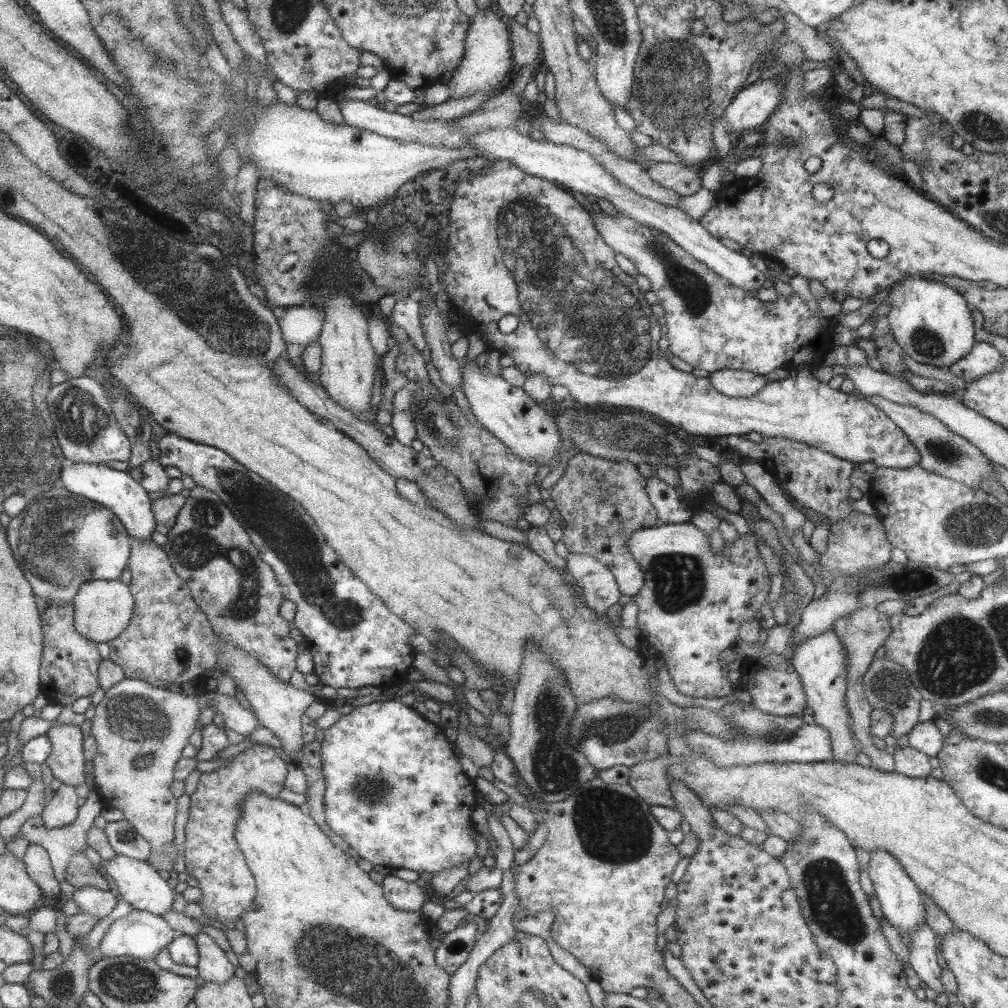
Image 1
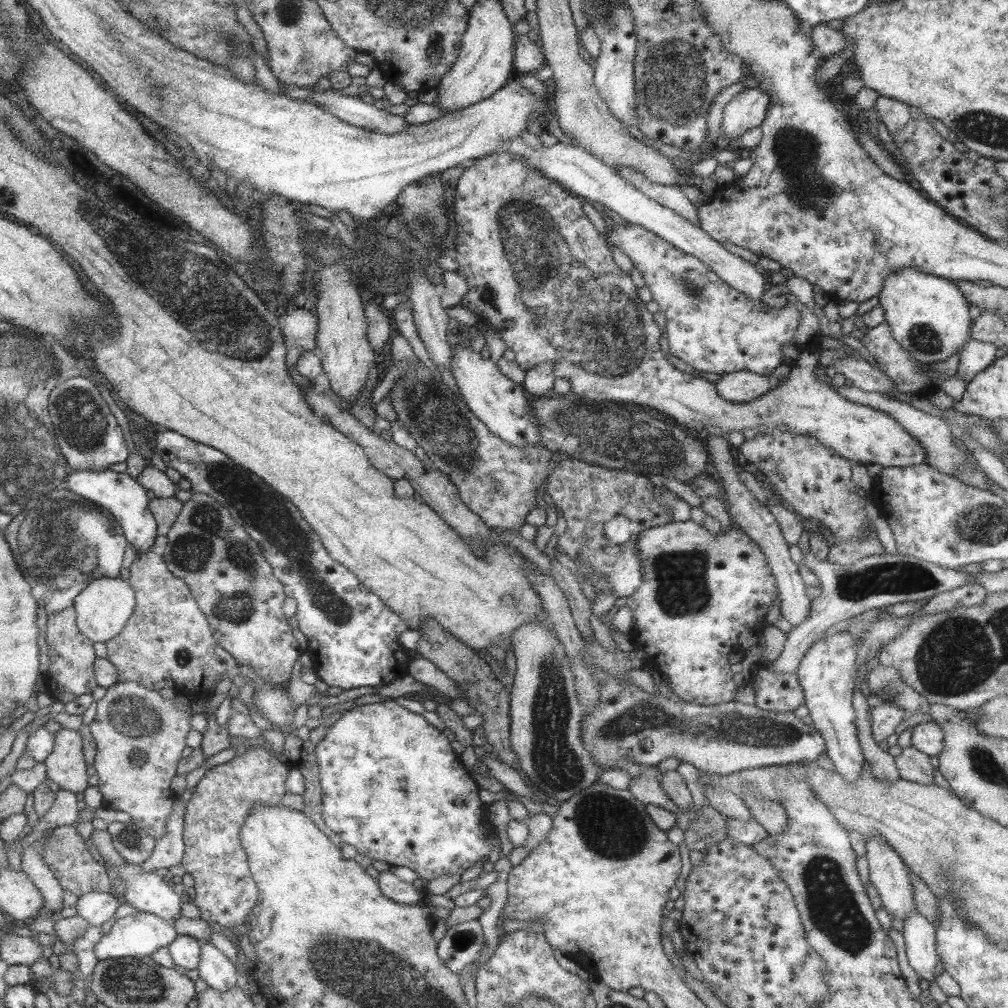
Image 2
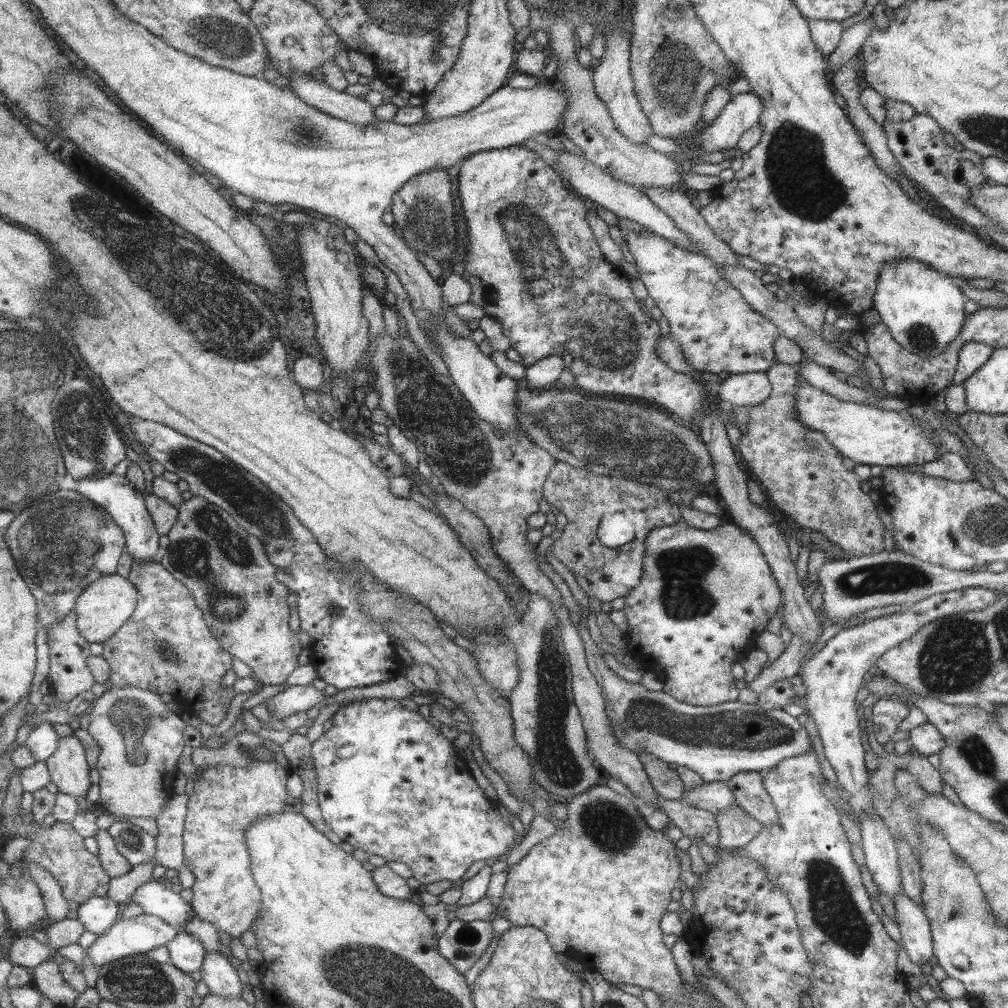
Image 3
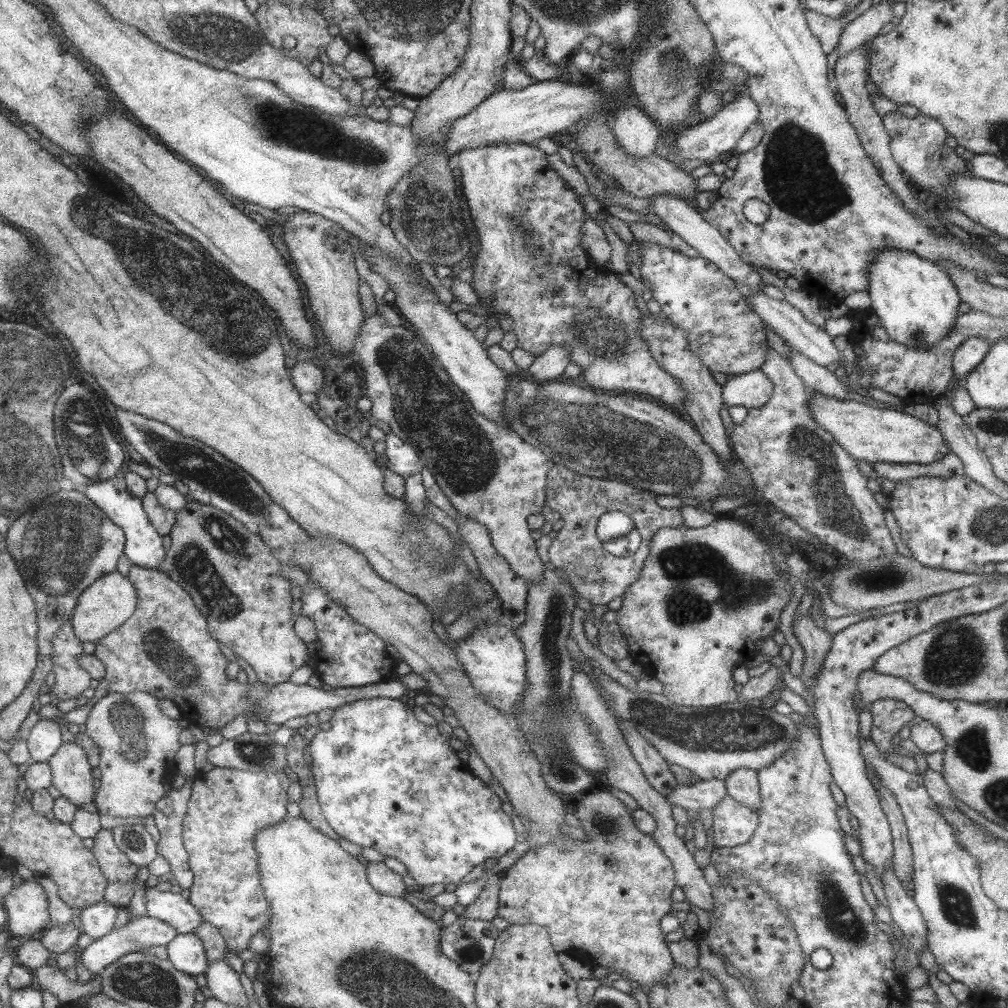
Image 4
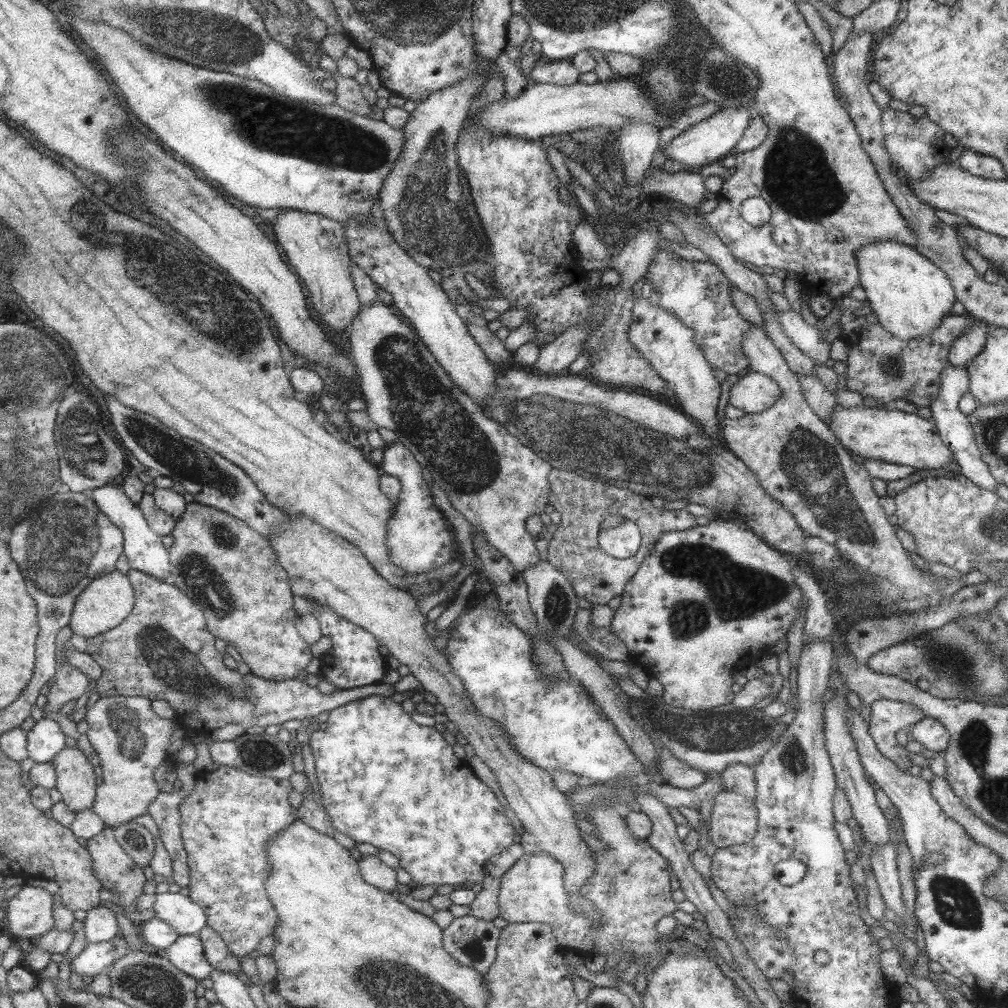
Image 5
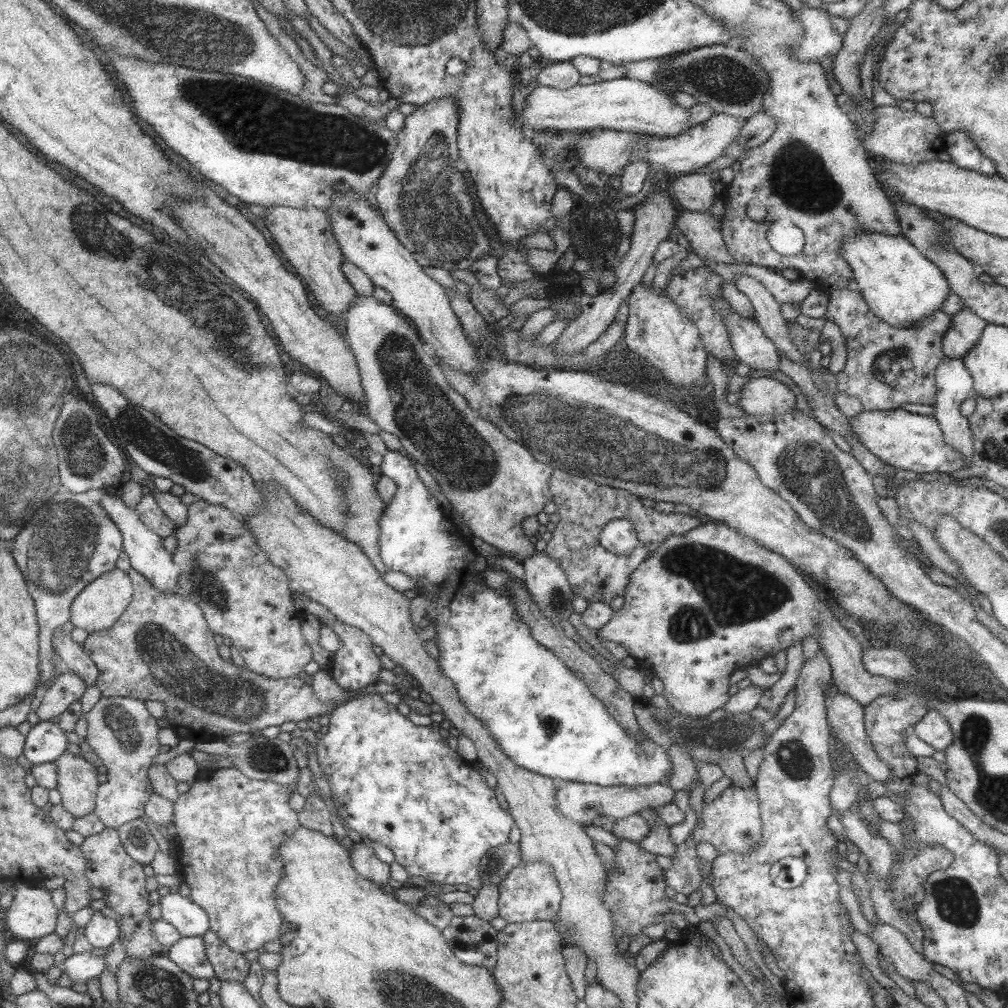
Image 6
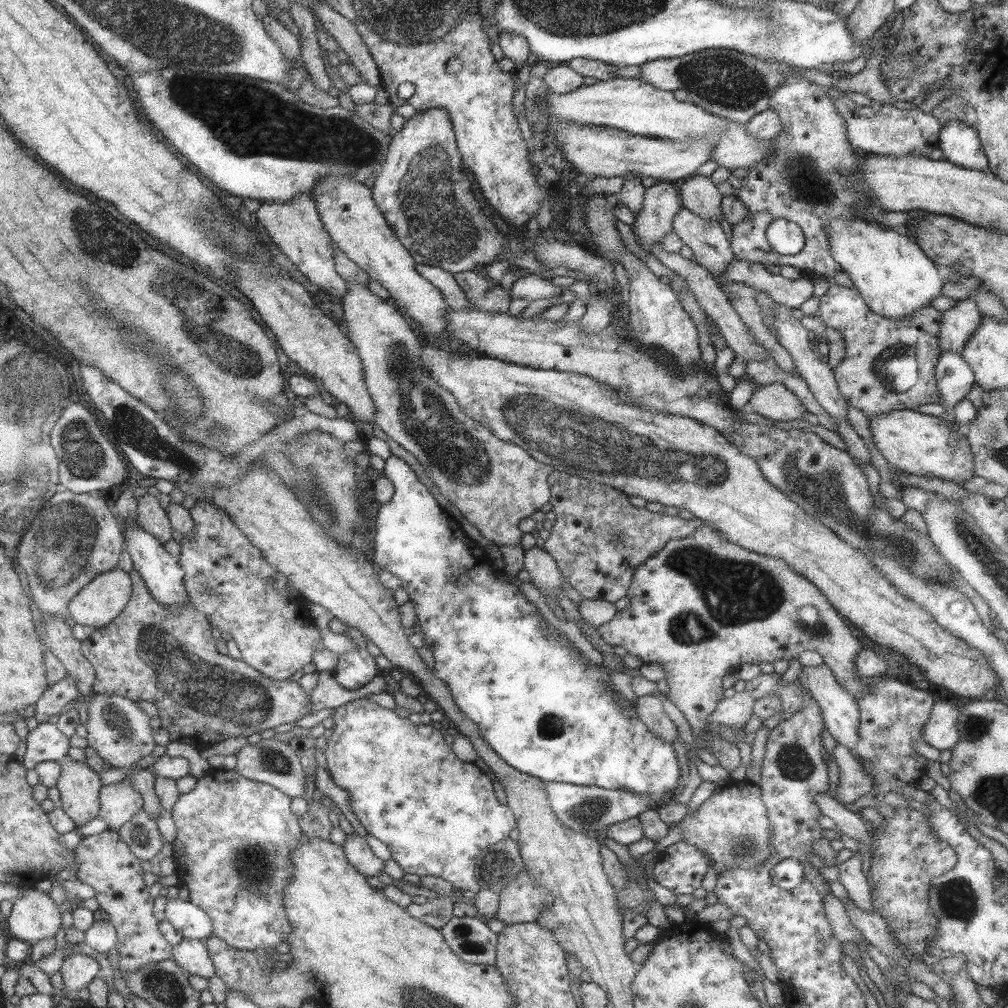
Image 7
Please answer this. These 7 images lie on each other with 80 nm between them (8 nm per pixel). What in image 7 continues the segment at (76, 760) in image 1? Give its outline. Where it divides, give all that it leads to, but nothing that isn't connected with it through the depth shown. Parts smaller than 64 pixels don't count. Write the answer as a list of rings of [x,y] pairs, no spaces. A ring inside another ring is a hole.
[[[65,758],[60,762],[63,768],[56,788],[64,811],[77,823],[77,827],[89,824],[101,812],[101,791],[103,782],[99,772],[86,762],[74,762]]]

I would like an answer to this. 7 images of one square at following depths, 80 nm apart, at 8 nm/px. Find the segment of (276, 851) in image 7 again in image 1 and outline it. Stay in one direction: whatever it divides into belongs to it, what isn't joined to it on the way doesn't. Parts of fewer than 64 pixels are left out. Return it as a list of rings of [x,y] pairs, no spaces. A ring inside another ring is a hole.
[[[256,743],[233,757],[226,767],[201,774],[197,789],[191,795],[184,858],[186,872],[198,880],[198,888],[203,893],[198,907],[206,920],[237,922],[246,910],[253,907],[257,897],[256,877],[236,839],[236,830],[244,816],[246,798],[254,790],[278,798],[281,790],[286,788],[289,768],[290,764],[277,754],[273,746]]]

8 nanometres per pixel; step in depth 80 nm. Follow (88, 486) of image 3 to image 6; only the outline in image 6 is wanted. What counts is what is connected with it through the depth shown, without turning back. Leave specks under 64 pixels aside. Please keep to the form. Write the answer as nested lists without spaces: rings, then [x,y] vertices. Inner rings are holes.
[[[106,489],[103,494],[103,500],[99,500],[107,509],[113,522],[124,533],[124,552],[130,556],[132,566],[143,576],[148,577],[161,592],[180,591],[179,579],[181,576],[181,567],[174,559],[174,553],[167,552],[163,546],[163,537],[159,536],[153,529],[140,519],[140,513],[135,508],[129,508],[122,499],[120,492],[113,492],[112,489]]]

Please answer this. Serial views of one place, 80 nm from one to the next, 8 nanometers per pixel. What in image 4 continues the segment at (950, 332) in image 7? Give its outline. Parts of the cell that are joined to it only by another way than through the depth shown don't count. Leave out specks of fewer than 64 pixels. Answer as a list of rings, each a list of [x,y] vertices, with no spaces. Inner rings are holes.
[[[981,337],[965,339],[952,356],[951,382],[964,380],[966,374],[973,370],[978,362],[981,362],[982,356],[989,350],[989,345]]]

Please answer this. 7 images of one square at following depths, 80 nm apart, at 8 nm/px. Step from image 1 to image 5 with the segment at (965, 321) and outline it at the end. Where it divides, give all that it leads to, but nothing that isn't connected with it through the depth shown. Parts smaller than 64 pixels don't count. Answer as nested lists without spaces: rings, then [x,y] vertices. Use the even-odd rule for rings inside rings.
[[[875,241],[861,245],[855,252],[857,273],[860,274],[859,287],[865,292],[866,301],[880,325],[893,336],[901,340],[911,340],[926,332],[932,331],[941,318],[949,315],[949,309],[955,300],[952,284],[944,274],[944,270],[937,268],[923,254],[911,245],[904,245],[897,241]]]

